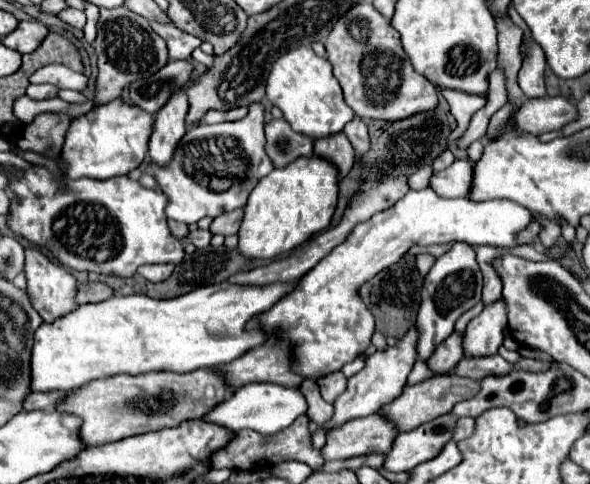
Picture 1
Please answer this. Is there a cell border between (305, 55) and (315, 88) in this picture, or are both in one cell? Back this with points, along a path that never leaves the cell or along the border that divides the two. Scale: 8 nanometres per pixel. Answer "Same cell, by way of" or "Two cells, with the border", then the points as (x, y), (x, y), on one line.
Same cell, by way of (306, 72)

